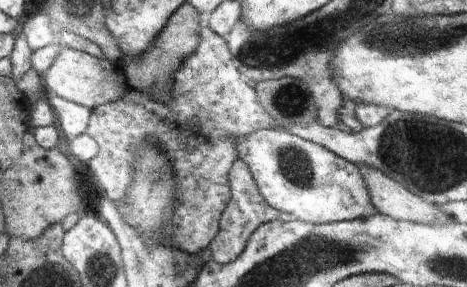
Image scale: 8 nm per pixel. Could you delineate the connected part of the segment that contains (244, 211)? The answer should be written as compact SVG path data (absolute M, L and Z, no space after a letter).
M237 159L232 165L232 169L228 171L228 179L230 179L230 203L228 207L224 209L224 215L220 219L220 229L216 233L216 237L212 239L210 243L210 253L212 253L212 259L220 265L226 265L226 263L232 263L234 259L238 259L238 255L244 251L246 247L246 241L248 237L266 221L278 220L278 213L264 203L264 199L260 197L256 183L252 178L251 172L248 167L240 160Z

